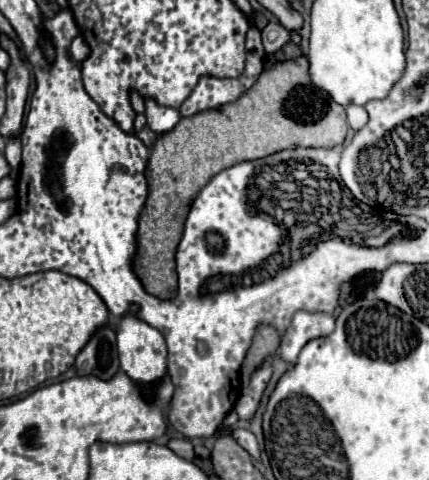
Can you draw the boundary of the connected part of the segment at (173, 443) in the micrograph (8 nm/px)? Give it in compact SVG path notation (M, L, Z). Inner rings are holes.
M171 439L171 441L167 443L167 447L169 447L173 453L177 453L179 457L187 459L187 461L191 461L191 459L195 457L193 445L191 445L191 441L187 441L187 439Z

